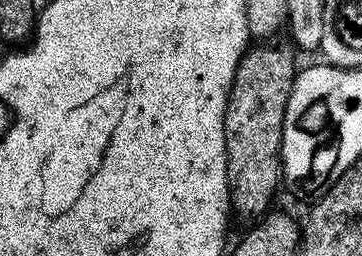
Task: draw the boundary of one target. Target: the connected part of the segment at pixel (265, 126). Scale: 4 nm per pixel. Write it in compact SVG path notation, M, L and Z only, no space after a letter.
M252 46L237 65L225 109L225 153L227 154L227 189L229 203L239 215L250 221L268 214L271 198L281 187L281 137L285 105L295 84L296 52L290 46Z

